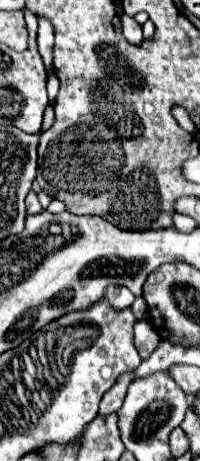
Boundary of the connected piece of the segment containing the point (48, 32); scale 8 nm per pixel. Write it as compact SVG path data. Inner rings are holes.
M38 16L38 26L40 26L38 28L38 50L40 50L40 56L44 60L44 66L52 72L52 60L54 60L54 56L52 56L52 48L54 48L54 28L42 16Z

